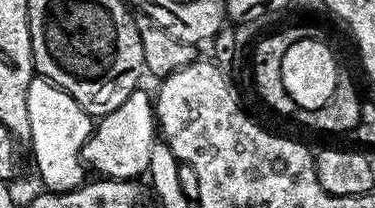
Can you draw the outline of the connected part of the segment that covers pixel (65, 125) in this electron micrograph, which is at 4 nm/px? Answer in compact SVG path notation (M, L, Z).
M35 78L28 86L28 126L28 147L34 151L34 164L45 187L51 192L70 192L79 188L88 176L82 163L82 147L94 131L95 121L65 90L49 80Z

